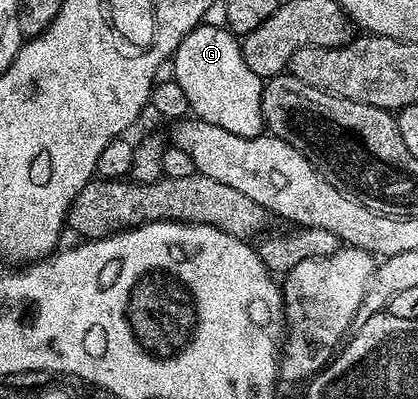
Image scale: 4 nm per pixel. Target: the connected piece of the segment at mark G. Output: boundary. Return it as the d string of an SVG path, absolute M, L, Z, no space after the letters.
M204 23L196 25L179 43L179 47L173 52L172 61L175 65L174 81L179 83L179 87L183 87L194 118L215 123L223 127L223 131L231 131L231 135L259 137L266 132L267 126L261 110L263 78L255 75L251 67L247 67L247 59L243 59L241 54L241 41L228 28Z

